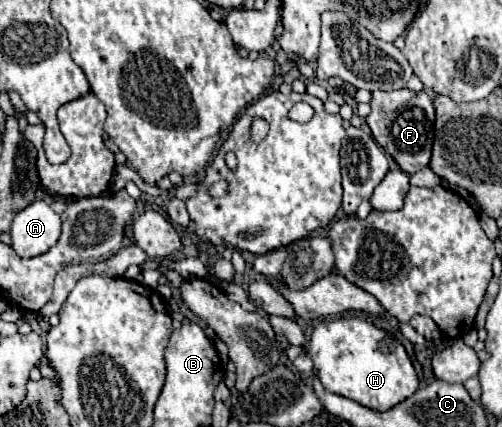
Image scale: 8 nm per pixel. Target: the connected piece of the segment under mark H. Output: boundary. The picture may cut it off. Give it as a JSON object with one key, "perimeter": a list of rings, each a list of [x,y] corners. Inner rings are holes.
{"perimeter":[[[358,316],[322,320],[312,332],[308,356],[314,360],[324,388],[372,410],[388,410],[418,388],[418,374],[404,346],[382,328]]]}

